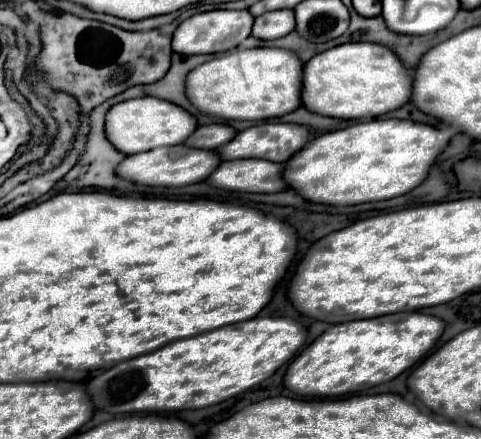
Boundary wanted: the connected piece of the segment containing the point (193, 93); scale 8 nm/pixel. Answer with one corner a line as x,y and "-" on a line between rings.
235,49
211,59
187,75
187,97
209,115
225,121
261,121
281,117
301,105
303,61
289,49

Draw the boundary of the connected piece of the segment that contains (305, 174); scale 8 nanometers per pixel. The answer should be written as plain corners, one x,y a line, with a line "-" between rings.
373,119
345,129
323,133
299,155
293,155
283,171
289,187
313,203
357,205
393,199
421,185
435,159
447,147
451,135
445,129
409,119

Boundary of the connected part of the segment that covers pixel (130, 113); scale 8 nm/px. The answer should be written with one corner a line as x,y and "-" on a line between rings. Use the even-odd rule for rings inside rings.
159,97
129,99
129,101
113,105
107,111
107,137
125,155
143,153
143,151
149,151
155,147
185,143
187,137
191,137
191,133
195,129
197,129
197,119
187,109
183,109
181,105
175,105
171,101
159,99

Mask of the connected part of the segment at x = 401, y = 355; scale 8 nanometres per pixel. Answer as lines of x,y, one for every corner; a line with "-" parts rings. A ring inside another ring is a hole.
407,311
407,313
393,313
373,319
361,319
361,321
347,321
339,325
331,325
323,335
319,335
301,355
293,359
285,373
285,387
297,395
311,395
311,397
341,397
349,393
367,391
375,385
387,383
395,377
399,377
403,371
411,369
415,363
425,359
431,349
437,345
439,337
445,331
445,321
427,315
421,311

